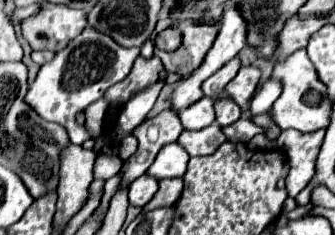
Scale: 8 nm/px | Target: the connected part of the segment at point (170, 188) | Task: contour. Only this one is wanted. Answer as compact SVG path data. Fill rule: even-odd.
M162 179L156 195L152 197L152 201L148 201L148 205L142 207L142 213L148 213L148 211L158 209L158 207L174 205L178 195L180 195L180 191L182 191L182 187L184 187L182 179Z

